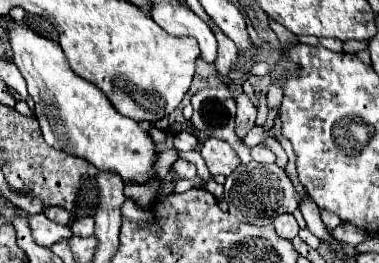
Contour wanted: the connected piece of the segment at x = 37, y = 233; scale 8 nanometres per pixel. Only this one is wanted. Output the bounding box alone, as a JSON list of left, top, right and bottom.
[24,213,72,247]

